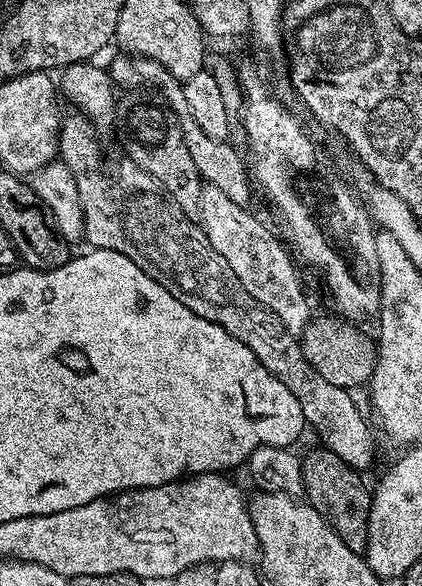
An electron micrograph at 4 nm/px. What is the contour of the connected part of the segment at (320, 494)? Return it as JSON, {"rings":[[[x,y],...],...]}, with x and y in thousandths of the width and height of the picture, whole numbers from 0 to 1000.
{"rings":[[[768,765],[742,768],[732,776],[720,776],[713,792],[713,811],[723,828],[718,843],[732,862],[746,865],[763,881],[780,889],[789,906],[832,935],[832,942],[863,947],[870,928],[870,899],[874,894],[874,852],[877,831],[865,831],[865,823],[853,807],[825,795],[794,771]]]}

